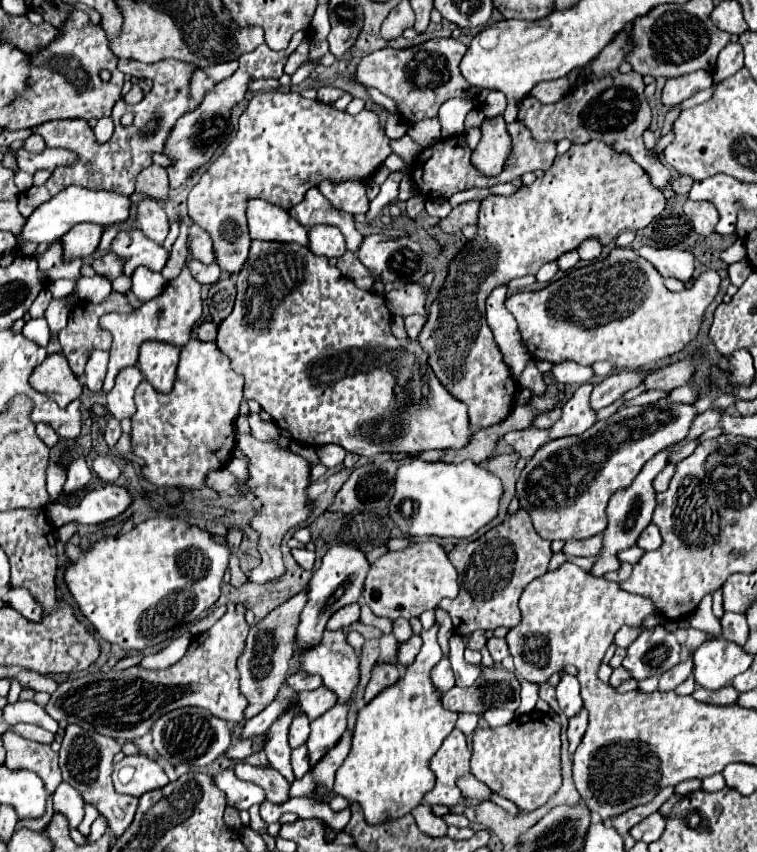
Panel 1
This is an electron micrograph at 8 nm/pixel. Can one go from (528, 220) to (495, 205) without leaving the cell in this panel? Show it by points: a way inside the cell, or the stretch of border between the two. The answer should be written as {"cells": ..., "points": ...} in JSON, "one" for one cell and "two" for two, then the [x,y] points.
{"cells":"one","points":[[512,217]]}

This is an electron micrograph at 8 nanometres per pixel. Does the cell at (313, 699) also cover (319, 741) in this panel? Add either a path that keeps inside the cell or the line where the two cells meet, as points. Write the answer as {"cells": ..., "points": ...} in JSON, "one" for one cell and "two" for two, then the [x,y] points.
{"cells":"two","points":[[311,721],[318,719],[320,716],[323,716],[331,707],[334,707],[337,704],[337,702]]}

